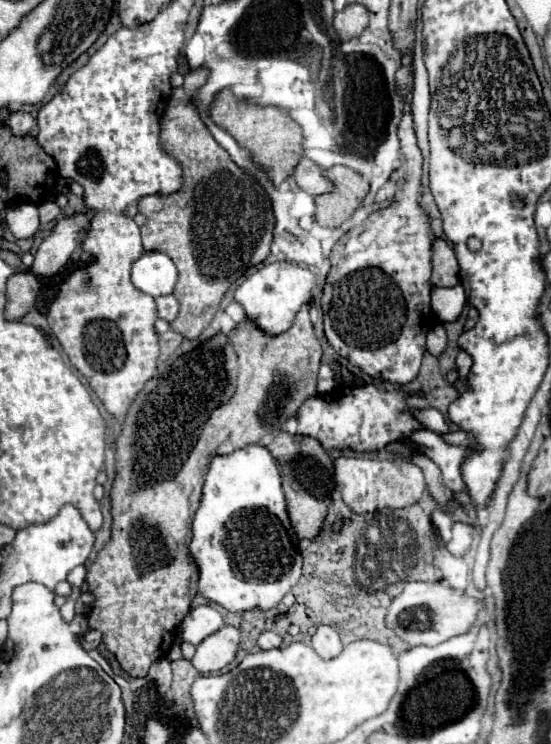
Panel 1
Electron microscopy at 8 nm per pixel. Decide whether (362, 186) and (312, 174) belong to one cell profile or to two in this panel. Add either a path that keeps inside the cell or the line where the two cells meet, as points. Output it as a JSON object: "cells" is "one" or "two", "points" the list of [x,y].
{"cells":"two","points":[[316,197],[319,197],[320,195],[325,195],[326,193],[331,193],[334,190],[334,182],[328,177]]}

